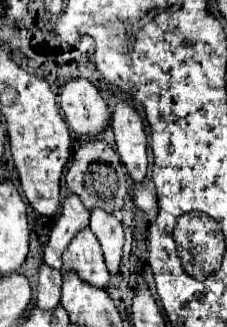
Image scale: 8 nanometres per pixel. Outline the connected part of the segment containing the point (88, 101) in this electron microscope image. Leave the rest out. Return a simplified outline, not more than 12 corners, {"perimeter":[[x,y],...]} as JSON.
{"perimeter":[[88,80],[60,92],[66,122],[76,134],[100,136],[112,112]]}

